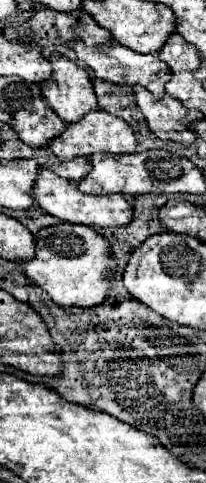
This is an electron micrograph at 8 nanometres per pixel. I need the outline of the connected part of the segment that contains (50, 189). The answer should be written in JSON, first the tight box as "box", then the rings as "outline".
{"box":[32,168,132,226],"outline":[[[40,168],[32,196],[34,196],[34,204],[38,208],[60,218],[62,222],[90,224],[90,226],[124,226],[132,218],[132,206],[128,204],[126,196],[120,196],[120,194],[108,194],[108,196],[82,194],[74,182],[56,176],[56,172],[52,172],[50,168]]]}

